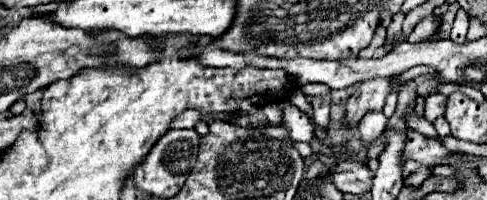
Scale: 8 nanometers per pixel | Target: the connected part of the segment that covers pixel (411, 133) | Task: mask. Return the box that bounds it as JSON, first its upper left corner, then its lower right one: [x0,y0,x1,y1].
[404,130,452,168]

